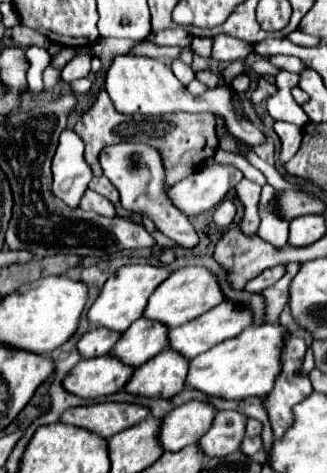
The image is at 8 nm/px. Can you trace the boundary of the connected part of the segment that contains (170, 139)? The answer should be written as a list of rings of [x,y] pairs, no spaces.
[[[100,91],[92,109],[86,111],[74,125],[74,131],[86,143],[84,159],[92,167],[93,175],[102,175],[102,165],[98,163],[98,155],[102,153],[102,147],[108,147],[114,143],[126,143],[126,141],[158,147],[162,155],[162,163],[166,167],[166,189],[174,187],[180,179],[190,175],[198,163],[214,155],[214,151],[218,149],[214,115],[210,113],[170,113],[170,115],[156,115],[156,117],[154,115],[122,115],[114,111],[112,101],[106,91]]]

